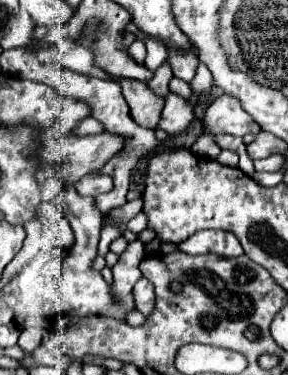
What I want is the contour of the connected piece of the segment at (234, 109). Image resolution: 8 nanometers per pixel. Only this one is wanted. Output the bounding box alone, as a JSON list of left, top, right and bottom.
[201,95,261,137]

